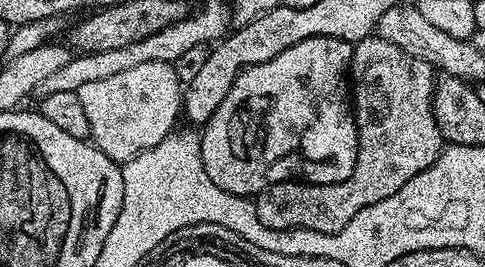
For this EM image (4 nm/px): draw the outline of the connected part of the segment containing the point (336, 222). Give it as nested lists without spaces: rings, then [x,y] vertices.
[[[375,33],[358,41],[352,49],[350,68],[350,98],[358,129],[358,161],[354,161],[354,173],[350,173],[346,181],[330,185],[306,183],[298,179],[287,179],[270,185],[254,196],[258,221],[262,221],[266,229],[313,231],[333,235],[338,233],[338,229],[346,229],[346,225],[350,225],[352,218],[362,213],[366,205],[374,205],[374,201],[382,201],[398,193],[398,189],[402,189],[402,185],[406,185],[410,177],[434,165],[434,161],[445,146],[432,112],[432,90],[435,84],[436,75],[433,66],[406,53],[406,49],[390,45],[390,41],[380,38]]]

